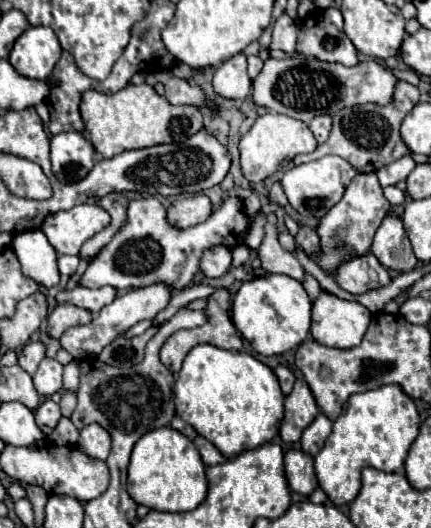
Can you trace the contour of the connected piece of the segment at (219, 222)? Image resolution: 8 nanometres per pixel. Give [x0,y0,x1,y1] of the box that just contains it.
[80,196,250,290]

